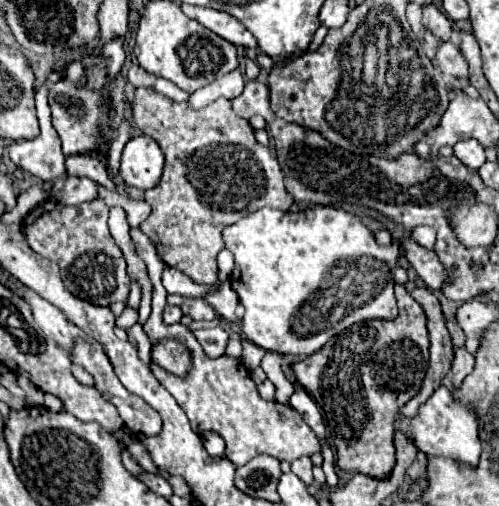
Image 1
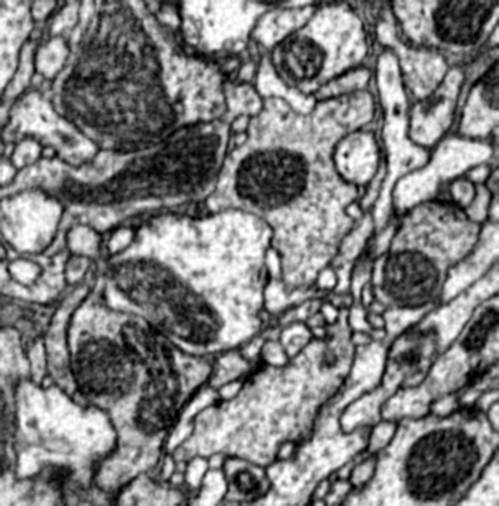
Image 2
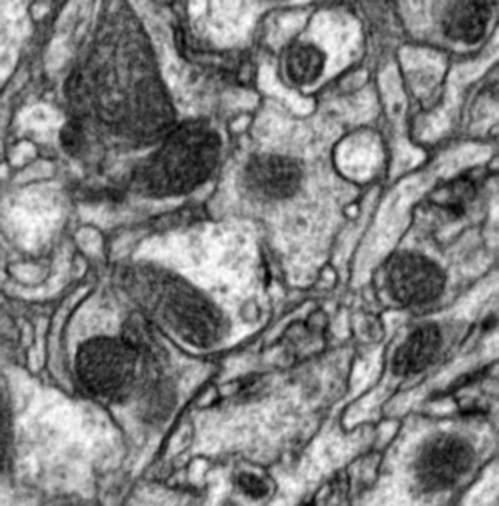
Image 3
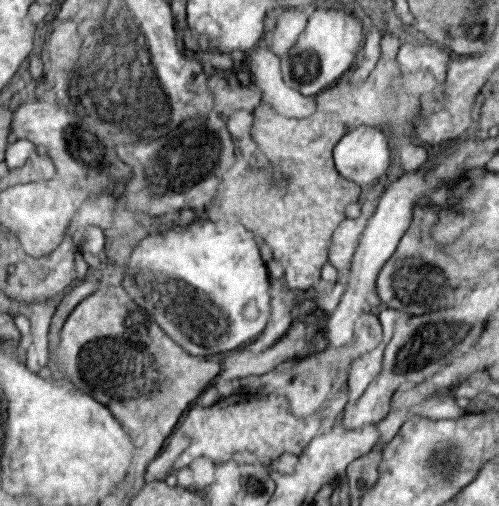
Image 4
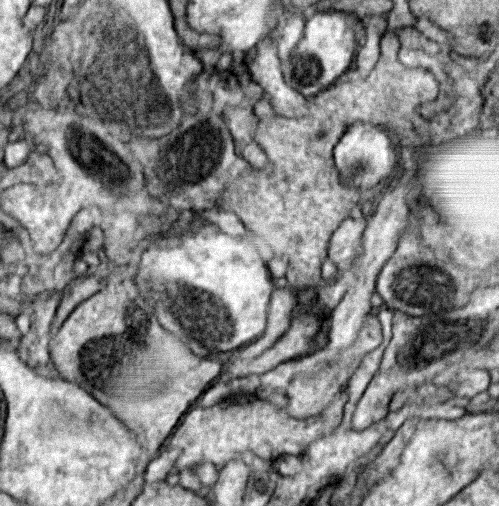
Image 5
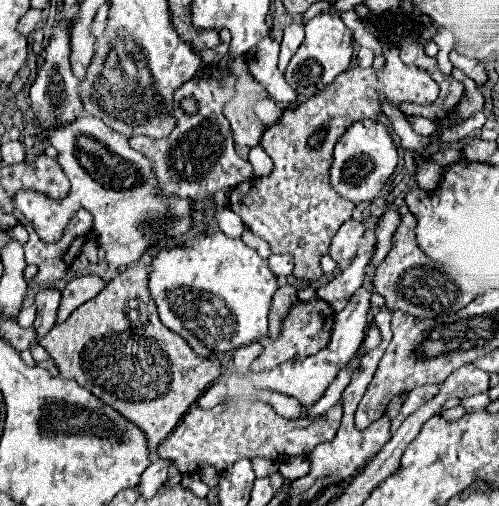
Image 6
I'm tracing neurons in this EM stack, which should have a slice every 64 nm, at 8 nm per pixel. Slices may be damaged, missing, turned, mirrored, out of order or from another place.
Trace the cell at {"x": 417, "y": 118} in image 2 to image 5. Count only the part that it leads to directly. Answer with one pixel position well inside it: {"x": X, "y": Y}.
{"x": 464, "y": 115}

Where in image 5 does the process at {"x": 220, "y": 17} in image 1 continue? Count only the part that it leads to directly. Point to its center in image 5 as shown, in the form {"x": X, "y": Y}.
{"x": 290, "y": 36}

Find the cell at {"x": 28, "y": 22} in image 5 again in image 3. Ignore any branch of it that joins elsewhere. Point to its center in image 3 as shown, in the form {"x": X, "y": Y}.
{"x": 40, "y": 10}

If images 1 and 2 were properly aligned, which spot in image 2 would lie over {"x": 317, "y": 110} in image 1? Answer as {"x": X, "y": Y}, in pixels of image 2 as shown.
{"x": 181, "y": 110}

